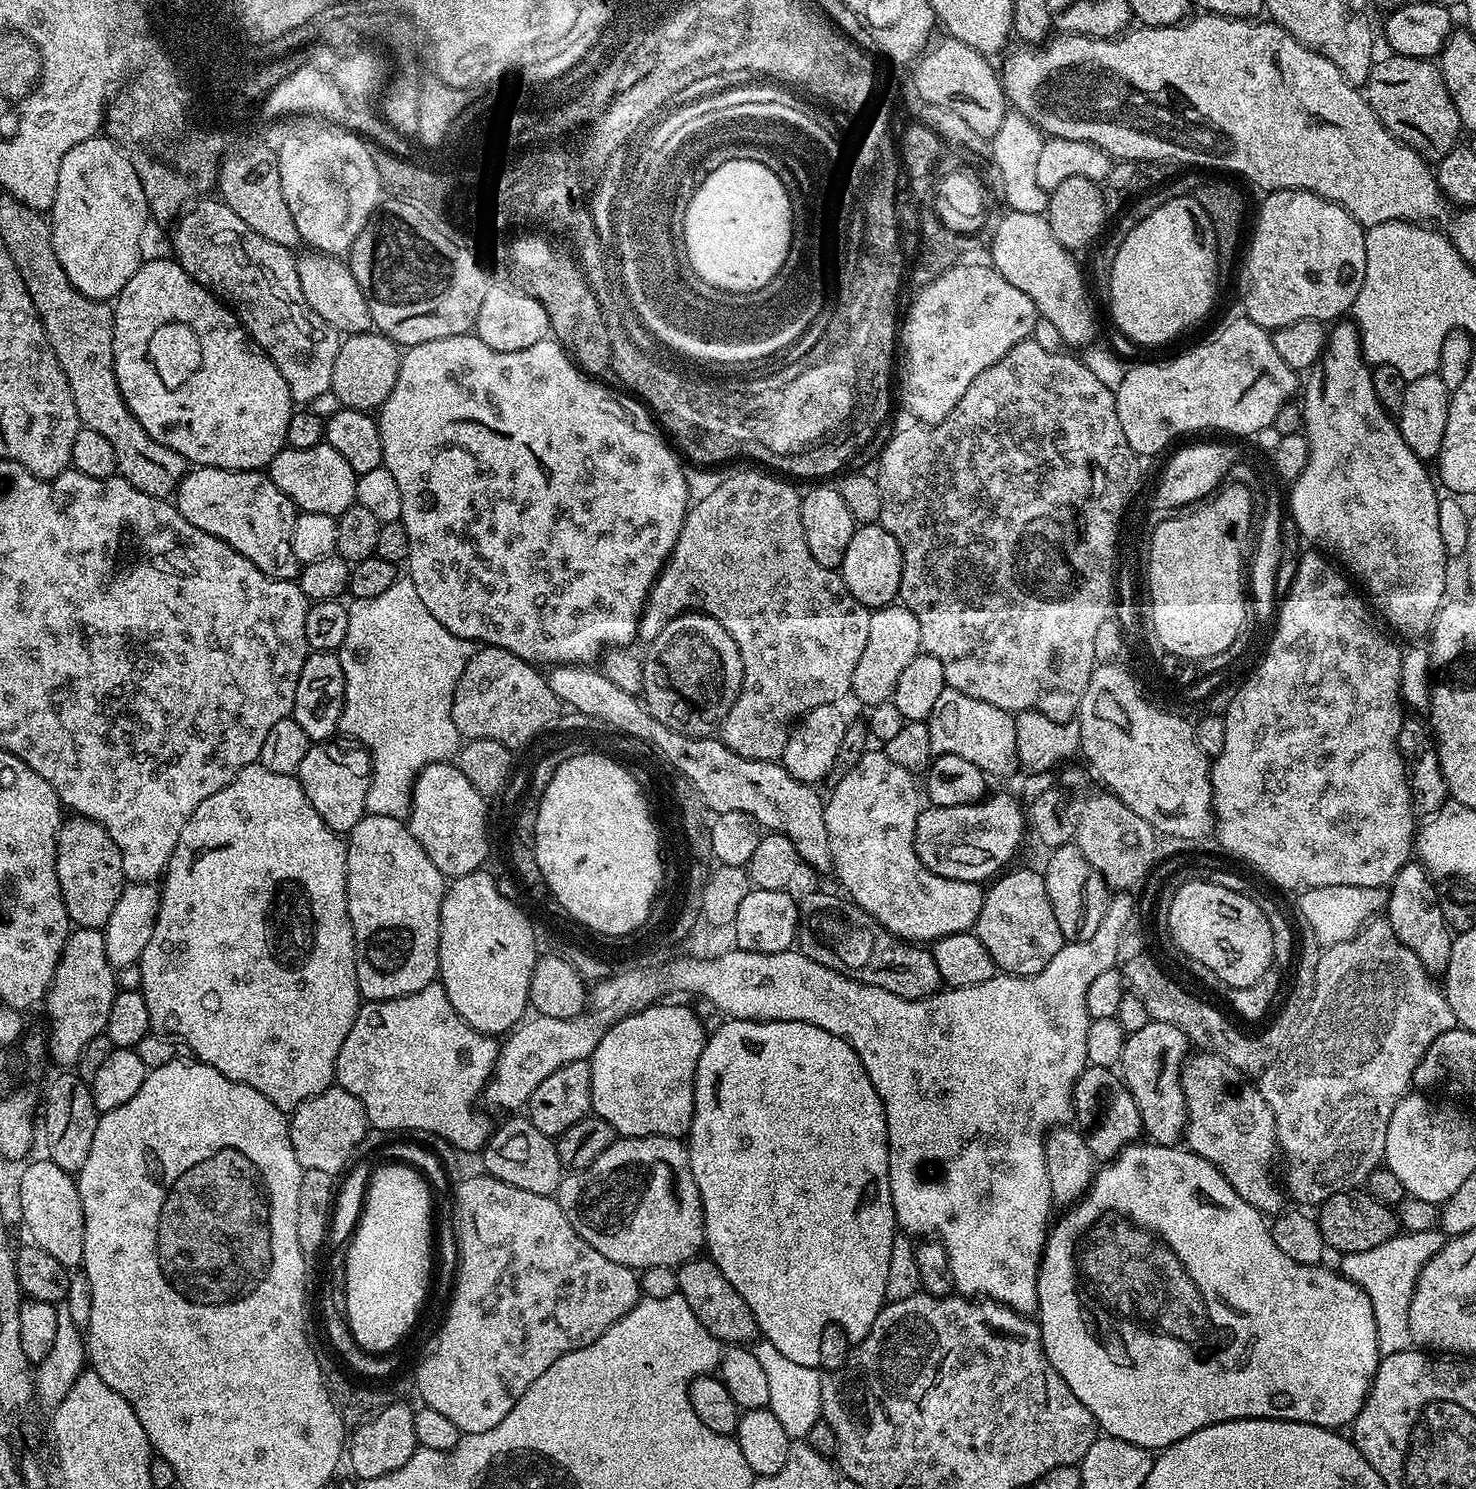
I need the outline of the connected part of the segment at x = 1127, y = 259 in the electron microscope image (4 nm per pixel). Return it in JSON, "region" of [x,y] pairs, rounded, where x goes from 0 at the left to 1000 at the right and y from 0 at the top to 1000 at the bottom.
{"region":[[[810,131],[796,132],[778,146],[774,146],[758,166],[749,197],[753,206],[753,215],[770,231],[789,231],[795,228],[801,220],[812,217],[820,208],[824,201],[824,183],[824,161],[817,141],[814,141]]]}

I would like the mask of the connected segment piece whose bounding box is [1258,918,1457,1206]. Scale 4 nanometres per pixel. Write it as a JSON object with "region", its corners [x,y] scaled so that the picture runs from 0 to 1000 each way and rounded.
{"region":[[[930,617],[927,619],[926,621],[922,623],[921,626],[917,630],[915,630],[912,633],[907,633],[906,634],[899,635],[896,637],[897,639],[894,643],[890,645],[890,651],[889,651],[889,661],[886,661],[886,672],[883,672],[883,677],[878,677],[878,674],[875,674],[875,672],[878,672],[878,666],[875,664],[881,664],[881,657],[877,654],[875,657],[875,660],[872,667],[872,669],[869,671],[868,678],[865,680],[862,685],[860,687],[862,690],[867,690],[867,688],[873,688],[873,693],[870,693],[870,698],[867,698],[867,704],[864,704],[865,710],[863,711],[862,713],[858,717],[856,721],[852,723],[852,730],[855,737],[858,737],[858,743],[860,743],[860,748],[863,748],[863,756],[864,757],[864,767],[866,769],[867,776],[869,777],[869,784],[870,782],[870,790],[869,787],[869,795],[871,799],[872,803],[875,803],[879,806],[879,809],[886,810],[883,809],[890,809],[890,810],[894,810],[896,809],[898,805],[901,805],[904,802],[907,801],[915,801],[917,799],[921,799],[922,796],[925,794],[927,792],[927,789],[932,784],[936,784],[938,778],[938,770],[939,770],[939,759],[942,756],[942,748],[944,748],[944,743],[947,743],[947,740],[951,736],[955,733],[957,722],[958,719],[961,716],[961,713],[966,708],[966,705],[969,705],[969,700],[972,700],[972,697],[974,697],[974,694],[980,694],[980,692],[987,690],[986,684],[985,684],[985,678],[982,678],[982,673],[978,669],[978,663],[975,660],[973,661],[972,659],[971,653],[967,653],[967,651],[963,649],[963,646],[961,643],[961,641],[958,641],[958,638],[955,638],[952,634],[947,631],[944,627],[944,625],[941,622],[940,617],[938,617]]]}

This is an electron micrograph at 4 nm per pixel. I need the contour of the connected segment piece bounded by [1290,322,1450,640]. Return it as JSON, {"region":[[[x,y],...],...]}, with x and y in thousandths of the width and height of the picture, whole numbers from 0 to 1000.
{"region":[[[911,217],[902,218],[894,242],[888,248],[885,253],[886,256],[882,258],[882,290],[886,293],[886,310],[881,320],[874,325],[875,349],[879,356],[889,365],[887,366],[904,375],[909,379],[913,379],[913,383],[924,392],[925,398],[927,397],[930,400],[929,408],[938,413],[938,418],[947,426],[959,430],[970,425],[970,418],[980,405],[978,397],[981,395],[982,374],[977,364],[976,354],[974,353],[976,334],[973,332],[971,318],[970,320],[967,318],[968,312],[962,309],[955,300],[953,300],[948,284],[931,263],[930,247],[924,240],[921,222],[918,217]]]}

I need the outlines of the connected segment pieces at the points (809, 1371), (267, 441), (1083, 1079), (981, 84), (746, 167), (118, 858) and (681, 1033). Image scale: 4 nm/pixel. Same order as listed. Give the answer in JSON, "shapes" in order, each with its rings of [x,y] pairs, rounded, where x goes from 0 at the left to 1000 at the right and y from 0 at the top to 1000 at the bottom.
{"shapes":[[[[519,899],[512,901],[511,907],[516,920],[519,923],[519,928],[522,933],[520,946],[530,955],[530,960],[535,966],[547,966],[549,960],[557,952],[557,921],[556,919],[541,917],[541,915],[535,915],[535,912],[527,909],[524,904]]],[[[98,174],[91,184],[91,187],[88,187],[88,189],[85,189],[85,192],[77,201],[76,210],[77,214],[77,248],[83,267],[91,278],[91,281],[93,281],[93,283],[96,283],[96,289],[99,289],[99,291],[102,291],[102,294],[104,294],[104,297],[110,297],[110,300],[115,300],[115,302],[123,305],[123,308],[127,309],[128,312],[152,314],[159,317],[181,315],[183,310],[194,300],[194,286],[196,286],[196,281],[199,276],[199,269],[194,259],[194,254],[191,254],[188,246],[186,246],[184,241],[171,230],[170,226],[168,225],[168,221],[160,214],[159,210],[154,204],[147,201],[133,188],[129,187],[129,184],[126,184],[126,181],[123,181],[123,179],[119,177],[119,174],[113,174]]],[[[737,715],[729,725],[726,741],[728,757],[734,761],[736,770],[738,770],[743,780],[753,780],[764,768],[773,765],[775,757],[771,748],[771,743],[768,743],[766,732],[755,719]]],[[[644,26],[631,30],[620,44],[619,56],[625,67],[638,68],[657,83],[663,90],[673,93],[676,90],[683,75],[682,64],[678,52],[672,46],[673,41],[663,34]]],[[[496,107],[487,110],[476,120],[474,124],[472,124],[468,127],[468,132],[462,140],[462,144],[463,144],[463,174],[473,187],[492,197],[512,195],[519,192],[524,186],[524,176],[528,175],[528,171],[532,165],[531,161],[535,159],[533,156],[537,152],[535,143],[532,140],[534,130],[530,122],[514,109]]],[[[54,547],[44,550],[38,561],[38,584],[39,595],[45,608],[47,619],[53,623],[70,624],[77,614],[80,603],[85,593],[83,584],[83,574],[68,553]]],[[[445,673],[420,685],[405,700],[401,707],[401,747],[407,749],[421,764],[463,764],[469,756],[470,727],[473,711],[476,711],[477,688],[463,674]]]]}

